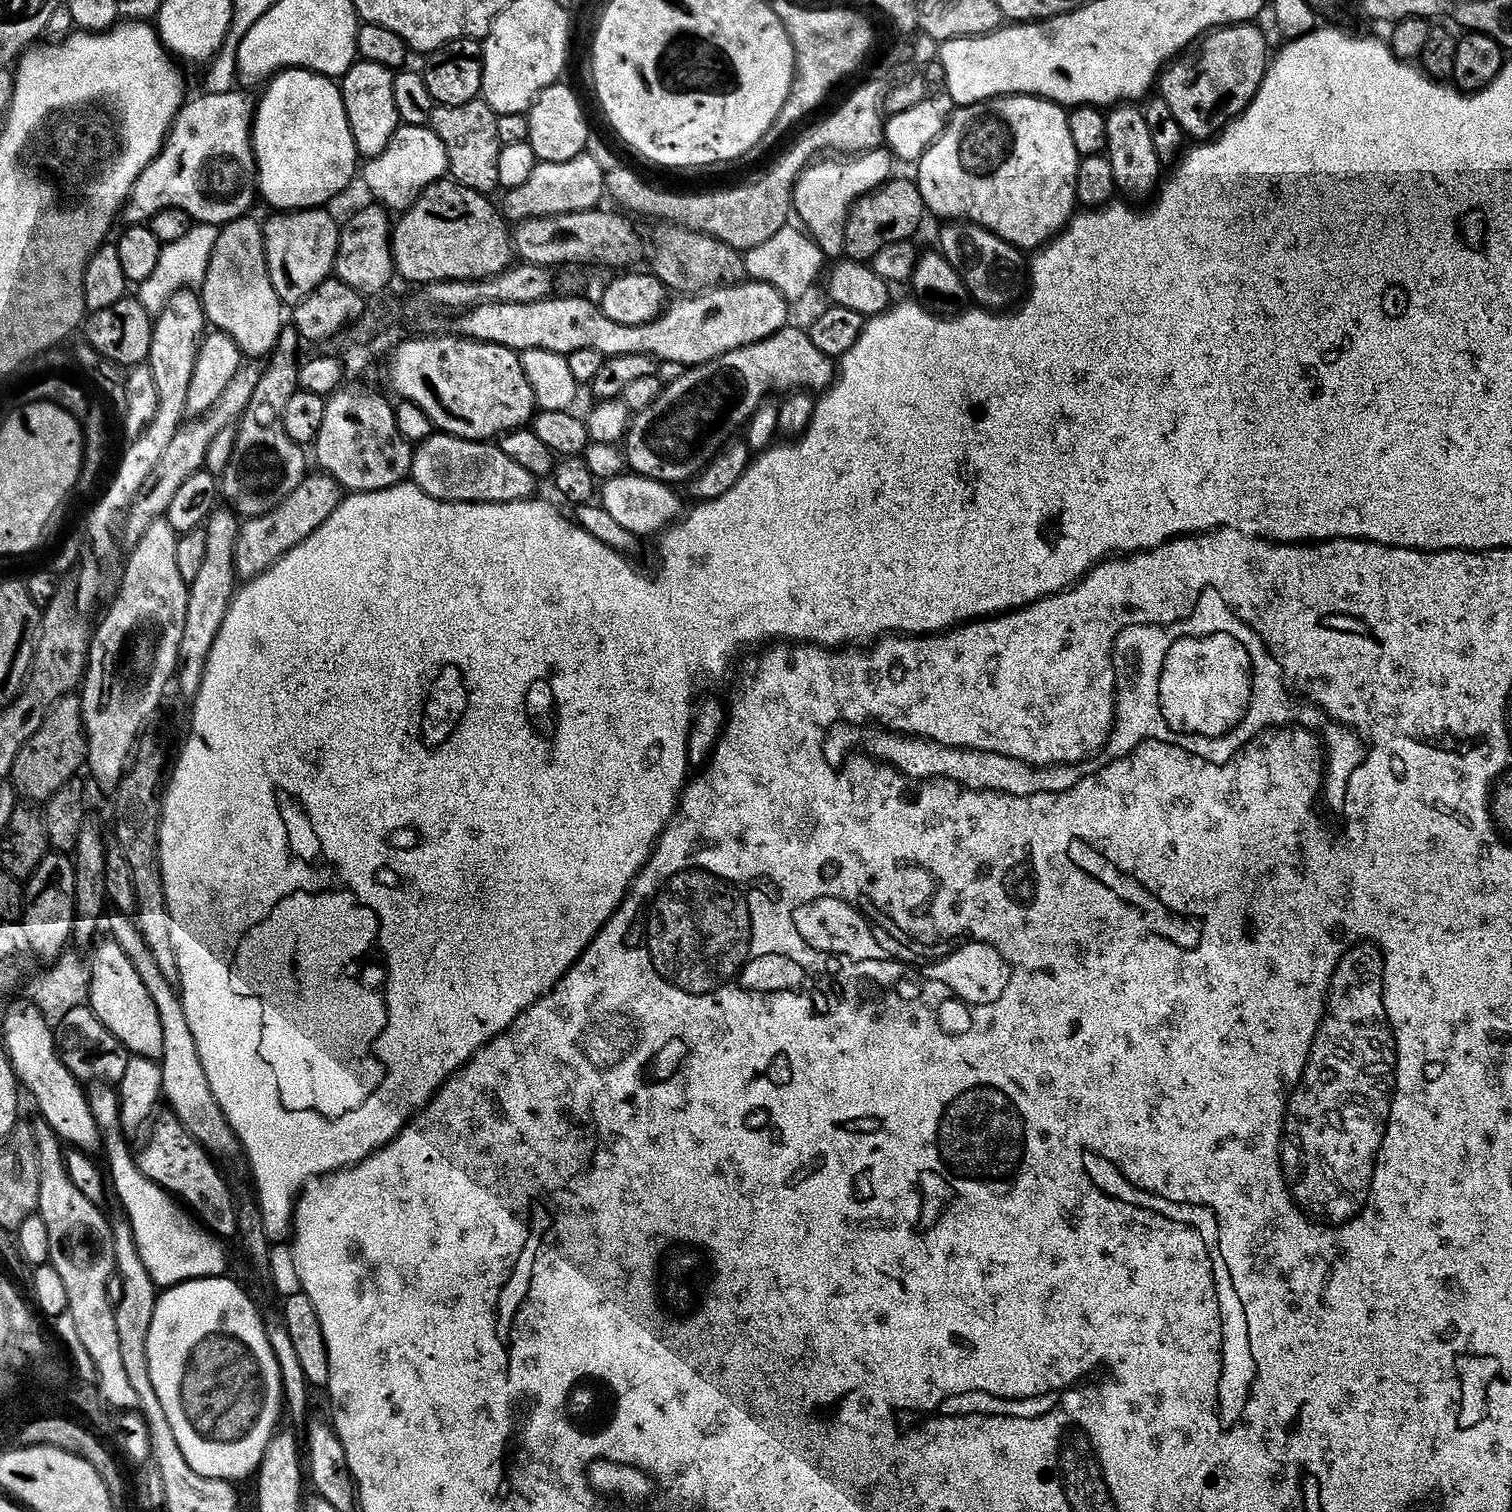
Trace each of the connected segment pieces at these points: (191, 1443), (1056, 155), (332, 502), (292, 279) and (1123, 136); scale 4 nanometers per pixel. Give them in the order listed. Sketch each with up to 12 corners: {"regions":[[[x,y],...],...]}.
{"regions":[[[227,1275],[157,1295],[150,1382],[182,1458],[251,1477],[284,1387]],[[1065,105],[953,107],[915,161],[924,207],[1018,249],[1074,215]],[[313,470],[278,506],[247,517],[237,577],[265,572],[340,505],[340,483]],[[327,207],[263,221],[265,262],[284,306],[336,267]],[[1143,107],[1104,112],[1115,191],[1147,201],[1162,179]]]}

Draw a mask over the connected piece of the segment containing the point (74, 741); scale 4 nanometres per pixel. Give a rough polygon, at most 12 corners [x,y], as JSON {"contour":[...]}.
{"contour":[[79,695],[22,742],[10,783],[46,801],[85,767]]}

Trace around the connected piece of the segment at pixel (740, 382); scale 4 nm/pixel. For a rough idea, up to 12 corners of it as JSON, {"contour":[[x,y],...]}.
{"contour":[[803,327],[683,369],[624,431],[633,473],[676,486],[771,388],[838,368]]}

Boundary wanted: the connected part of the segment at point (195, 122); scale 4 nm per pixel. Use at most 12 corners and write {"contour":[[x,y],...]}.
{"contour":[[185,99],[124,201],[217,226],[253,211],[254,100]]}

